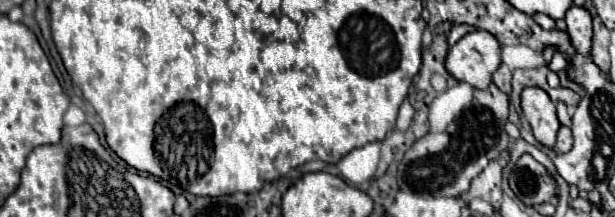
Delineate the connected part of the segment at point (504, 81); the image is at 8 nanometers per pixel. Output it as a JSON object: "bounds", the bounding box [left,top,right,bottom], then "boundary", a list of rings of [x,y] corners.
{"bounds":[494,64,512,92],"boundary":[[[502,64],[496,72],[494,72],[494,84],[502,90],[502,92],[511,92],[512,72],[508,70],[506,64]]]}

